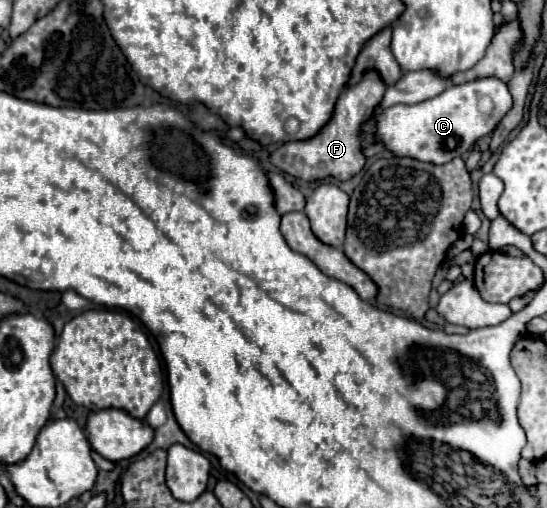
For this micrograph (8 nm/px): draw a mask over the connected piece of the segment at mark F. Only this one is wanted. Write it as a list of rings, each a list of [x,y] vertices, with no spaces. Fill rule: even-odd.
[[[366,73],[362,83],[348,87],[334,109],[334,115],[330,119],[330,123],[312,139],[308,141],[292,141],[292,143],[284,143],[282,147],[278,147],[274,153],[270,153],[270,163],[274,167],[278,167],[280,171],[296,177],[296,179],[304,179],[304,181],[318,181],[318,179],[326,179],[326,177],[334,177],[338,181],[348,181],[354,175],[358,175],[366,163],[366,157],[362,153],[362,145],[360,145],[360,127],[364,121],[368,121],[374,115],[374,109],[382,103],[386,85],[380,81],[380,77],[376,73]]]

